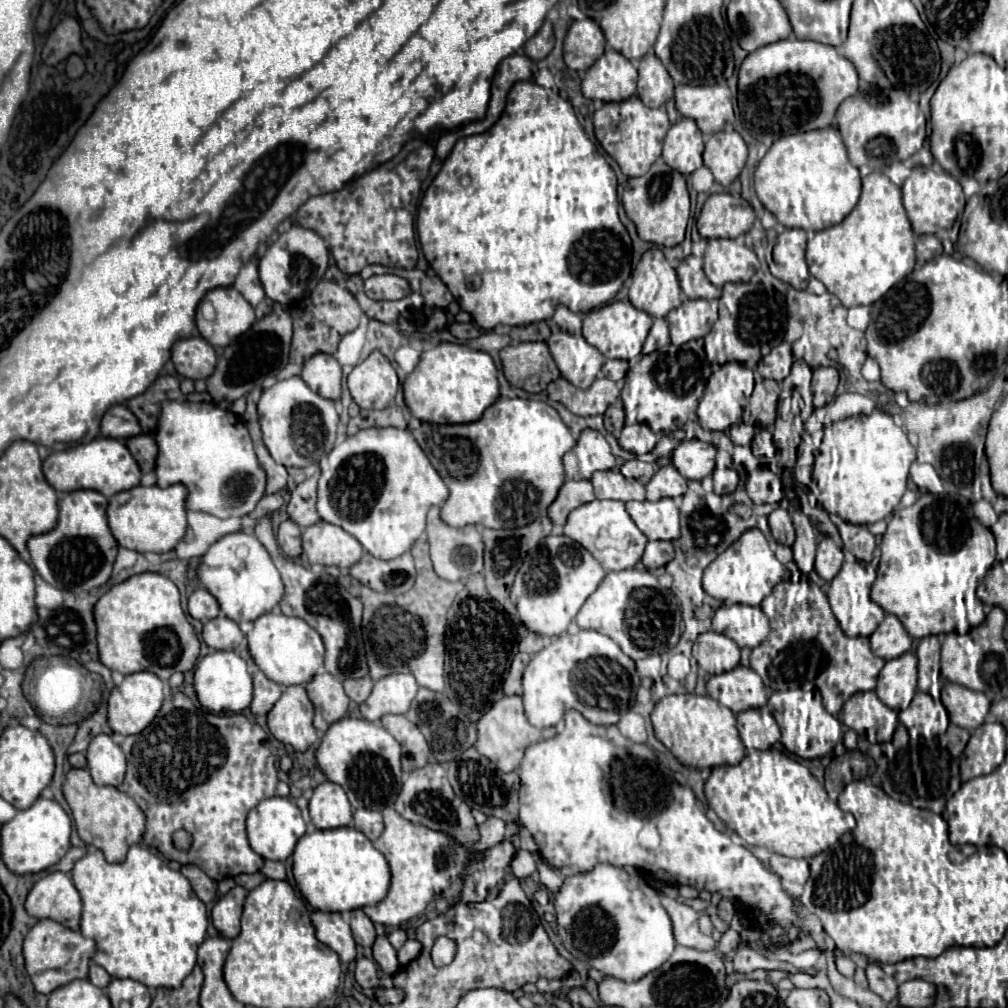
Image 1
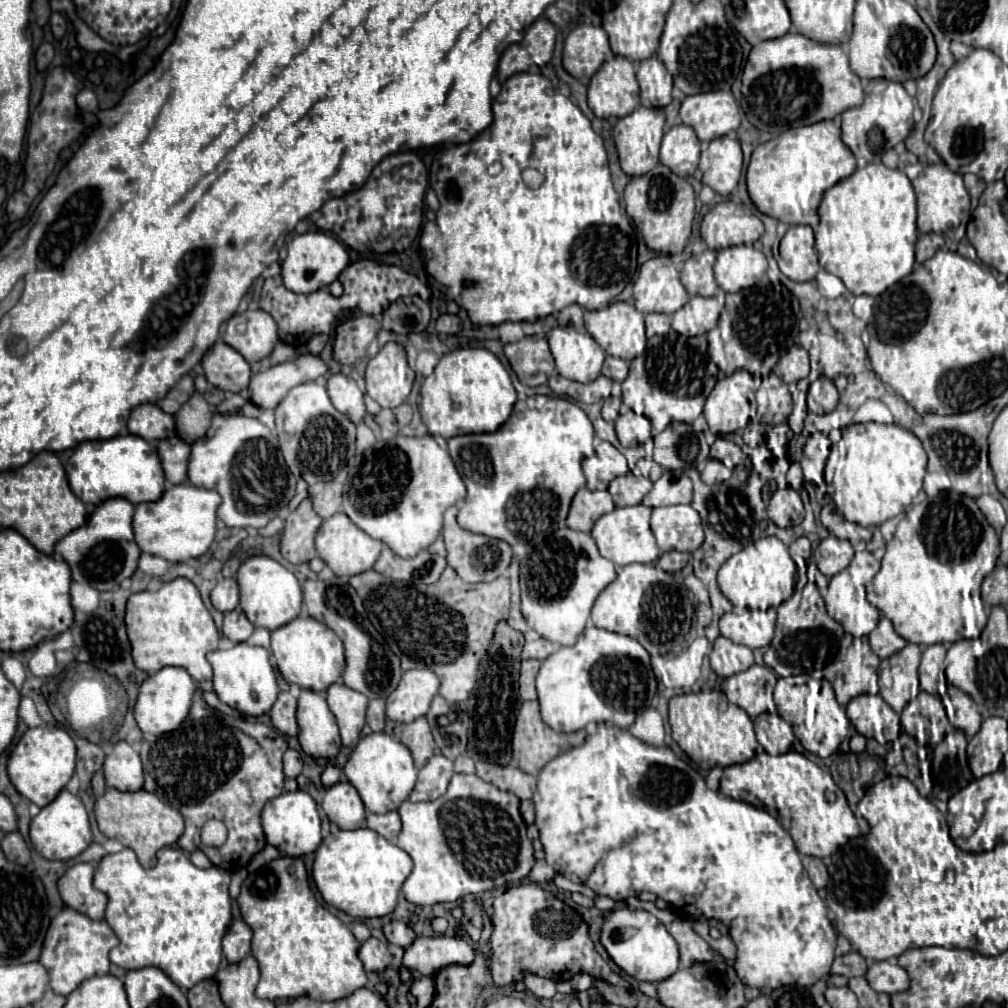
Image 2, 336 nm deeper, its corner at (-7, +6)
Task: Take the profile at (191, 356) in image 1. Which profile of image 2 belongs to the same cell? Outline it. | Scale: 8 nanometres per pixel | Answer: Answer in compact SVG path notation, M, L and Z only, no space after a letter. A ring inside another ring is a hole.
M217 340L211 350L207 350L201 360L201 366L207 376L207 382L227 392L245 390L251 378L251 370L245 358L237 350L227 346L223 340Z

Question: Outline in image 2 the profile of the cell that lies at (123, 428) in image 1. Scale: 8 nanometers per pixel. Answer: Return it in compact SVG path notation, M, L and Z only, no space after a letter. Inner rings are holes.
M143 404L131 410L131 418L127 420L127 428L131 434L145 438L147 442L163 440L175 436L173 416L165 414L155 404Z

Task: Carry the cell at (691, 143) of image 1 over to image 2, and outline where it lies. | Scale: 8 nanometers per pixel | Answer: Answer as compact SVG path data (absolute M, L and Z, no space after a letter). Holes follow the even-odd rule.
M679 124L665 132L661 142L661 164L679 176L691 176L699 164L701 142L691 126Z

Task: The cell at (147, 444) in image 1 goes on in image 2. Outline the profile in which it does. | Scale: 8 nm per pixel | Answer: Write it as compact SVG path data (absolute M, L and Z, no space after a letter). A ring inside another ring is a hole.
M173 436L173 438L165 438L163 442L159 442L157 452L159 452L167 482L171 482L171 484L185 482L191 446L187 442L183 442L181 438Z

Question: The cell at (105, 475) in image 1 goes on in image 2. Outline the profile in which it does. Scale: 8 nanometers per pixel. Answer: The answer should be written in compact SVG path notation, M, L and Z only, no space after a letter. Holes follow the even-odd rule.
M133 434L103 442L81 442L65 464L65 472L75 496L87 504L99 504L117 496L127 498L133 506L139 502L155 502L165 488L165 476L155 446Z

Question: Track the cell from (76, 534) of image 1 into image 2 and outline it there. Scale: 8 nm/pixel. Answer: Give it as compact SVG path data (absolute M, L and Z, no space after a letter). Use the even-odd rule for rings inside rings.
M107 498L93 510L83 526L55 544L55 552L69 564L75 582L89 584L97 590L115 590L135 572L141 550L135 544L131 530L133 510L133 504L125 498Z

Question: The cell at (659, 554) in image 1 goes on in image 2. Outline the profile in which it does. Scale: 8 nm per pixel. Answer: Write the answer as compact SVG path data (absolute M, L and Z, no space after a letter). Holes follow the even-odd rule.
M671 550L671 552L663 552L657 560L657 564L667 570L667 572L679 572L687 562L689 562L691 554L689 552L677 552L677 550Z

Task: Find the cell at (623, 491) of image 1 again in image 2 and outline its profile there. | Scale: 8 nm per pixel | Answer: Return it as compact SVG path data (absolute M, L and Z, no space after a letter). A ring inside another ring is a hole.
M631 472L619 478L613 478L609 484L609 494L613 496L615 506L631 506L641 504L643 496L651 490L653 482L643 476L633 476Z

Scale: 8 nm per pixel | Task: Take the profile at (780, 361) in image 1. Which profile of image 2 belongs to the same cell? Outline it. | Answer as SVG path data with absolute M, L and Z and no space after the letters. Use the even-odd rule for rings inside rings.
M797 344L791 346L791 350L787 350L787 354L783 354L783 358L779 358L773 372L779 378L783 378L787 384L799 382L801 378L805 378L809 374L809 354L807 354L807 350L803 350Z

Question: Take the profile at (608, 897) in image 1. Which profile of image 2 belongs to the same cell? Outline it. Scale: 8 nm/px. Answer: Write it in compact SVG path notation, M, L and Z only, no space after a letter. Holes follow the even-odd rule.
M615 902L613 910L603 912L603 924L599 928L599 942L611 956L611 960L635 980L659 982L669 978L679 968L677 942L667 928L647 910L631 910L627 902Z

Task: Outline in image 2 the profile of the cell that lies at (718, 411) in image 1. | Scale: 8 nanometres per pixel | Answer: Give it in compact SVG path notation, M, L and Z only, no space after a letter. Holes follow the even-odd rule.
M737 370L721 378L705 402L703 416L713 434L729 434L743 430L749 422L749 394L755 390L753 376Z

